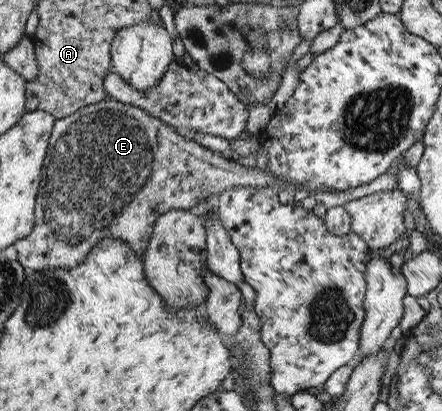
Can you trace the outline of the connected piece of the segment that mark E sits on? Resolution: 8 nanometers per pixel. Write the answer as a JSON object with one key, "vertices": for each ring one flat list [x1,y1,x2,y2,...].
{"vertices":[[113,98,88,104,87,106,76,110,69,116,56,119,53,123,47,151,45,151,45,159,43,161,43,166,41,167,39,186,34,202,34,225,31,232,16,243,19,250,16,259,20,262,20,265,26,272,73,268,75,265,80,264,85,258,85,255,89,252,89,249,100,238,107,237,122,240,124,243,127,243,127,246,131,250,136,252,136,256,141,255,148,245,153,223,158,216,161,216,164,212,171,209,191,210,198,202,204,202,204,200,215,201,224,190,227,190,232,186,269,186,276,189,289,188,290,190,295,188,287,179,283,179,279,175,273,174,267,168,259,170,256,166,252,168,243,167,237,163,237,160,232,160,225,154,208,150,195,141,185,140,185,138,173,131,172,127,163,124,158,118,155,118,153,115,150,115,148,112,145,112,143,109,137,108,136,106,119,102]]}

